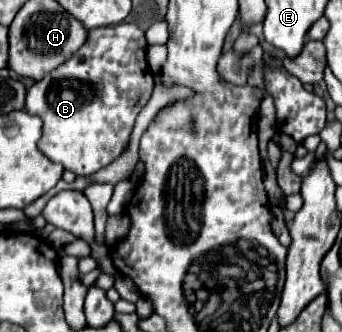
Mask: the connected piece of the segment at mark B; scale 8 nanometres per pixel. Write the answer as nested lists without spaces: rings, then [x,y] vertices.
[[[128,22],[88,30],[88,40],[84,42],[84,46],[76,54],[72,54],[68,62],[46,74],[28,90],[26,110],[44,120],[42,138],[38,146],[52,162],[60,162],[66,170],[72,170],[76,176],[90,176],[114,162],[122,154],[132,134],[136,116],[150,100],[154,88],[144,48],[144,32]]]

